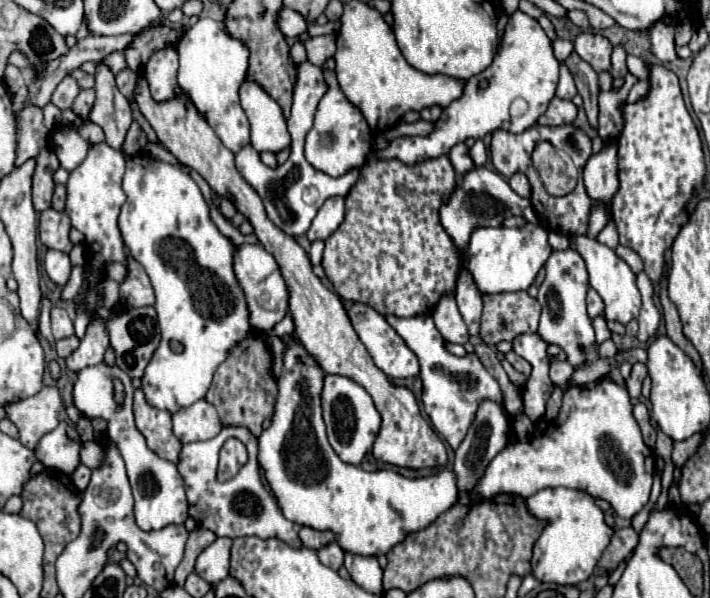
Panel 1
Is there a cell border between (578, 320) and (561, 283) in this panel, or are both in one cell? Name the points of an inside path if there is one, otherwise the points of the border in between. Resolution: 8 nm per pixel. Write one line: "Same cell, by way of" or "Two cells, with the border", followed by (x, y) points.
Same cell, by way of (569, 302)

